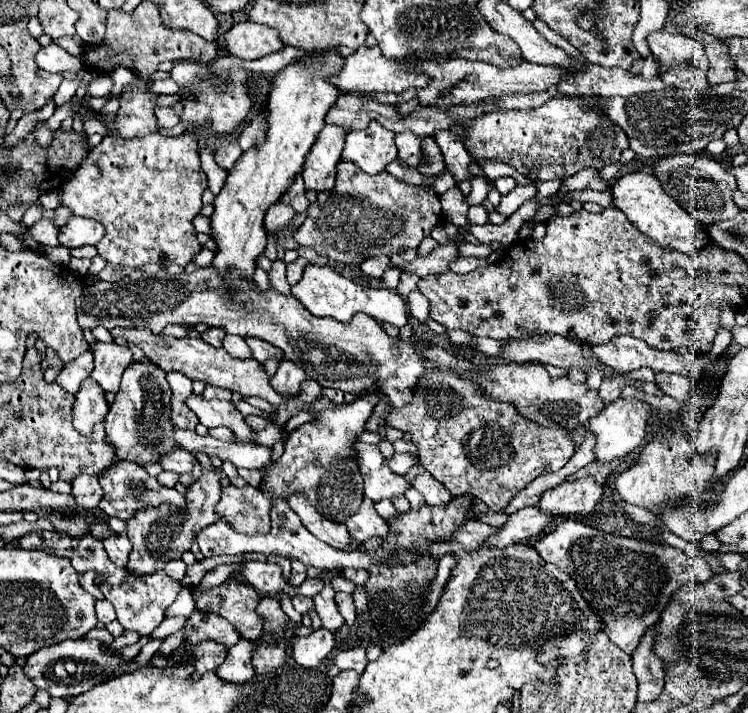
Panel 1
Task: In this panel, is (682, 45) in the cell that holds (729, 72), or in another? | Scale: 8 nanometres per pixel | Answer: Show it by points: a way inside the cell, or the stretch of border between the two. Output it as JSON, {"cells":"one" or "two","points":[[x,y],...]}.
{"cells":"two","points":[[681,32],[685,36],[694,38],[705,47],[706,55],[709,59],[707,78],[709,84]]}

